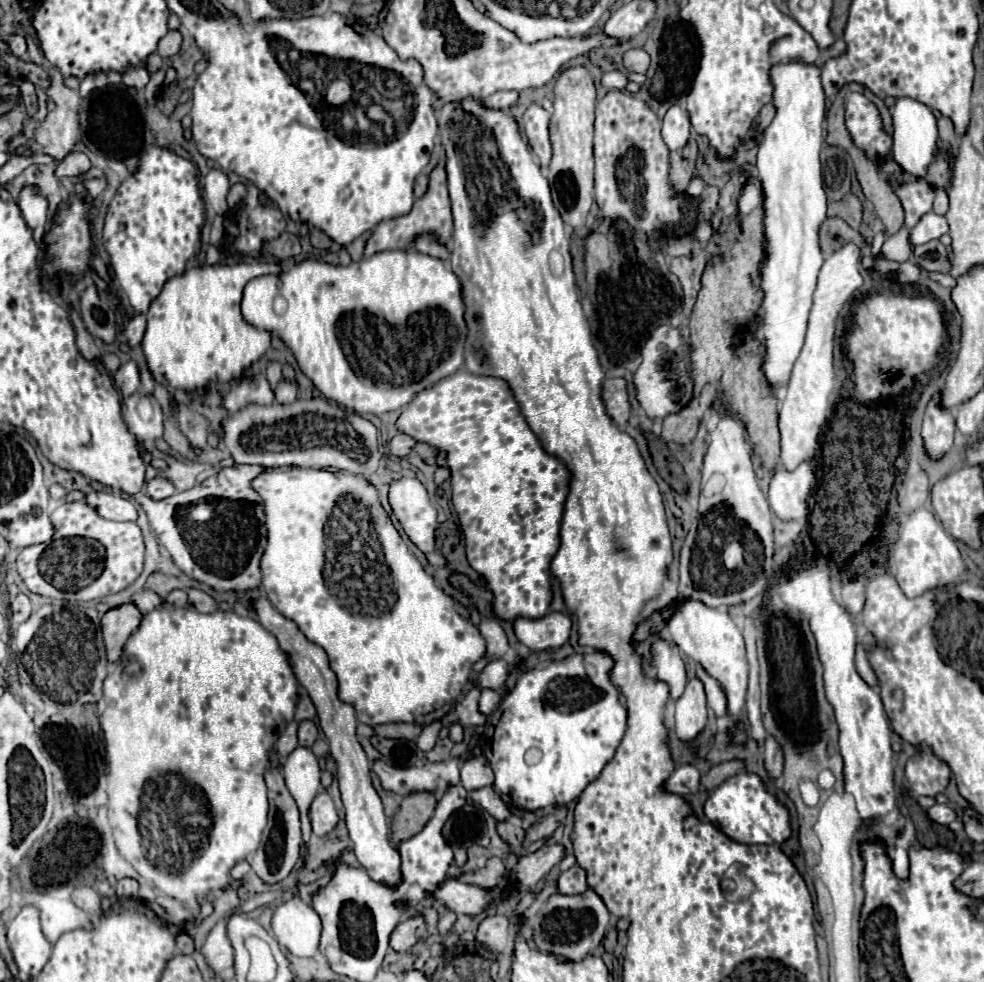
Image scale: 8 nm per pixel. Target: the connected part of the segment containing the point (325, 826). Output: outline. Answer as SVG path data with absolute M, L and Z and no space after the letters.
M321 792L321 794L315 796L315 800L311 804L311 810L309 810L309 818L311 818L313 832L317 836L327 836L329 832L335 830L335 826L339 822L339 816L337 816L335 804L333 804L333 800L327 792Z

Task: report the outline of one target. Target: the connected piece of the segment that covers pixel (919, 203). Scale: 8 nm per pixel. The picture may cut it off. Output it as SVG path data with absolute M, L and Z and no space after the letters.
M913 180L899 184L895 188L895 194L901 200L901 206L905 210L905 226L913 228L923 214L927 214L933 208L935 192L927 180Z

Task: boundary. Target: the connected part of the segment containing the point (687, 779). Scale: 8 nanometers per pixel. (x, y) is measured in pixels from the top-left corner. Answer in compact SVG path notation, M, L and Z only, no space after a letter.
M681 764L667 780L667 790L675 794L695 794L701 790L701 772L693 764Z

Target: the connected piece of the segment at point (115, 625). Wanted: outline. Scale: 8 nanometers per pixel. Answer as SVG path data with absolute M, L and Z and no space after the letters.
M131 602L111 608L103 614L101 630L103 630L109 662L117 662L121 658L127 638L139 628L139 624L141 624L141 612Z

